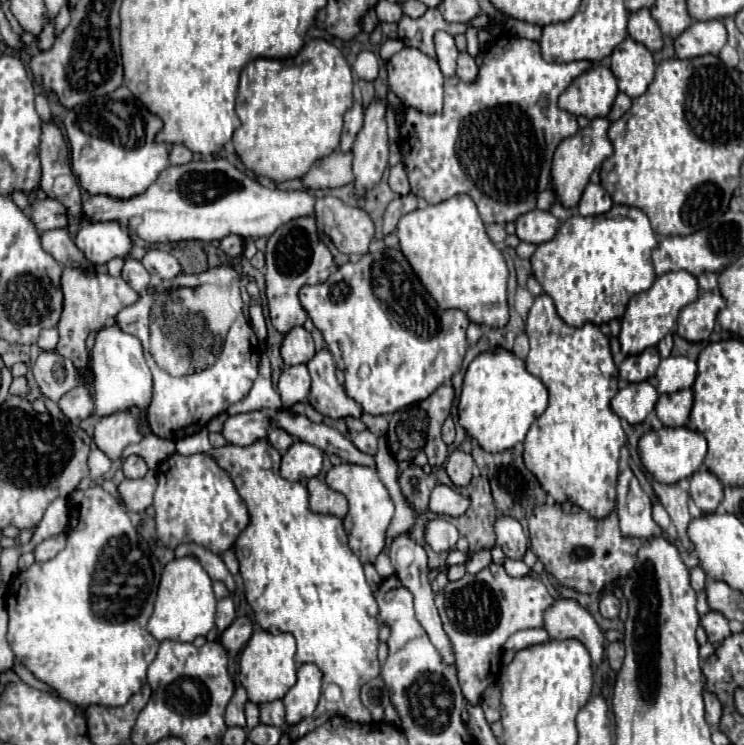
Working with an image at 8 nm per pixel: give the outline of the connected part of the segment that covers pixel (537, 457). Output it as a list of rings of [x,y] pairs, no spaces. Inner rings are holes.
[[[547,294],[535,298],[529,310],[525,332],[531,342],[529,356],[525,360],[527,370],[539,376],[549,390],[547,410],[531,424],[525,438],[525,464],[537,476],[541,488],[565,510],[571,512],[573,506],[585,510],[591,518],[607,518],[615,510],[615,488],[619,476],[619,454],[627,442],[621,420],[611,412],[611,398],[617,394],[617,366],[613,362],[607,336],[595,326],[585,324],[581,328],[567,326],[555,312],[553,300]]]

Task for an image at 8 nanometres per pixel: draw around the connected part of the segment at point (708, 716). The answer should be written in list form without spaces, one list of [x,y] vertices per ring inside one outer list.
[[[705,692],[705,720],[709,726],[717,726],[721,720],[721,704],[717,700],[717,696],[711,696],[709,692]]]

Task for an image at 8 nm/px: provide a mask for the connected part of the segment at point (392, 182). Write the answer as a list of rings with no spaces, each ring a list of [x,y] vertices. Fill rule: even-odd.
[[[403,164],[391,166],[391,174],[389,174],[389,186],[391,186],[391,190],[393,190],[393,192],[397,192],[397,194],[401,194],[401,196],[411,194],[411,186],[409,186],[407,172],[405,172],[405,166],[403,166]]]

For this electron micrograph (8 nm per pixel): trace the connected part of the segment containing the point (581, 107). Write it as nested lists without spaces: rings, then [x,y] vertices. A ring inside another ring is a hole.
[[[593,64],[559,96],[559,108],[589,120],[605,118],[617,94],[619,90],[609,66]]]

